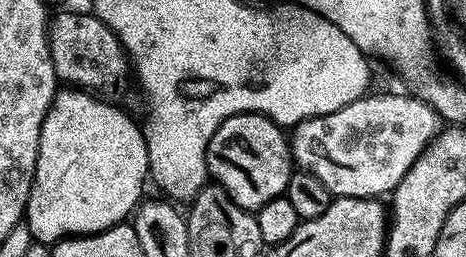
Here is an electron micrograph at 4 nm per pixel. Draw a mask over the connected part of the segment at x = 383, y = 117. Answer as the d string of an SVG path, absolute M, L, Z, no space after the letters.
M377 93L355 99L347 107L339 107L339 111L321 113L306 121L292 126L291 152L296 168L303 173L315 175L323 187L339 197L376 197L384 198L407 175L407 171L419 159L419 155L437 138L443 128L440 113L416 95L408 97L405 93Z

